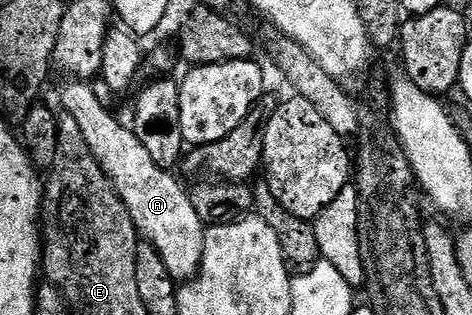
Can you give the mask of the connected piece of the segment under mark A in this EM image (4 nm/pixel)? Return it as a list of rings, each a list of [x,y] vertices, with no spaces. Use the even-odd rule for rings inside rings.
[[[69,84],[61,92],[61,104],[71,118],[75,118],[79,130],[83,130],[83,142],[91,150],[91,154],[99,162],[99,166],[113,184],[117,196],[127,206],[133,224],[136,226],[140,239],[149,241],[158,252],[164,266],[175,282],[187,282],[194,278],[201,264],[204,250],[206,225],[195,214],[195,206],[191,202],[187,188],[184,188],[169,172],[164,172],[162,166],[143,146],[132,127],[120,124],[111,113],[105,109],[105,104],[93,93],[89,84]]]

